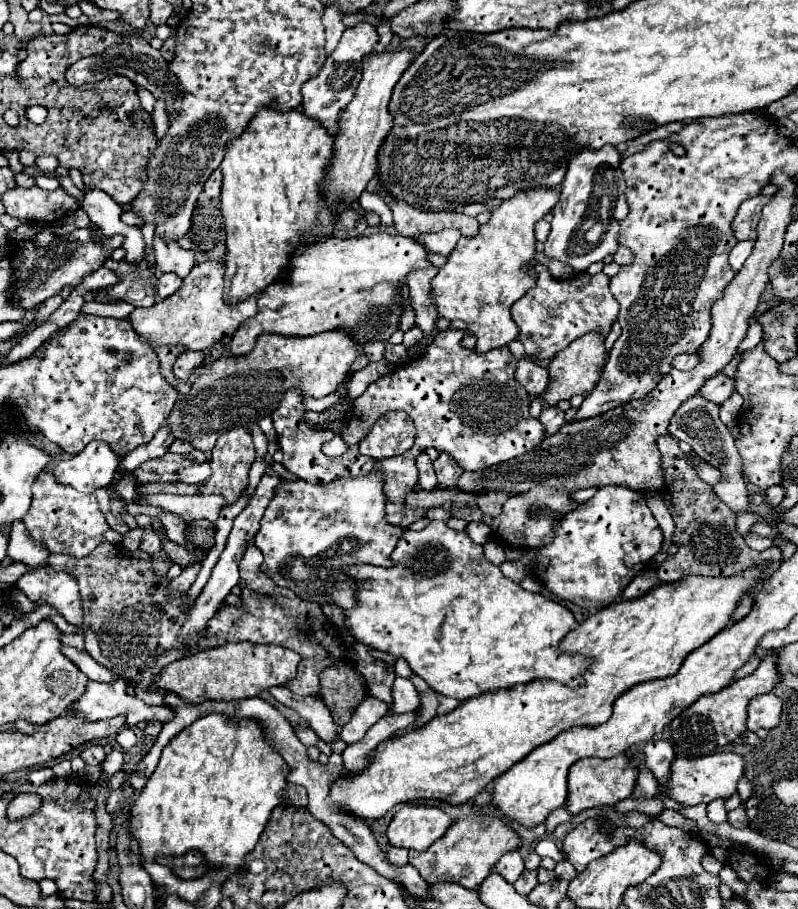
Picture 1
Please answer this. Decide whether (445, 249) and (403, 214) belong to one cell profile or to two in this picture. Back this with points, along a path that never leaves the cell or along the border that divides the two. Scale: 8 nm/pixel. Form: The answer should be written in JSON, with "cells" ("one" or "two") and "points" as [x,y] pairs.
{"cells":"two","points":[[414,237],[421,233],[441,232],[442,230],[452,228],[460,230],[460,232],[462,233],[462,237]]}

